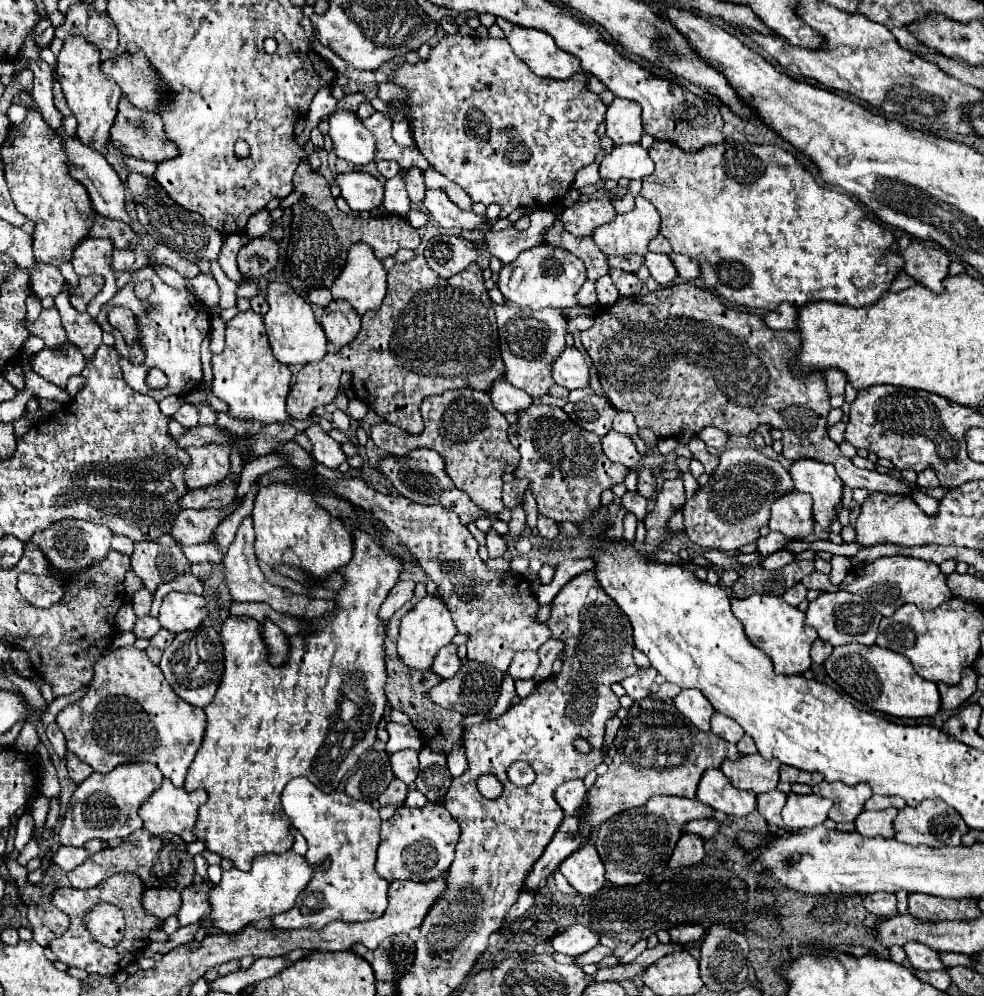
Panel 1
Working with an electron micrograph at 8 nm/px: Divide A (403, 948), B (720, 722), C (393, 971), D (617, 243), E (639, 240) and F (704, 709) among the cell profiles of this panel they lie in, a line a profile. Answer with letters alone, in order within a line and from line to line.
A C
B
D E
F

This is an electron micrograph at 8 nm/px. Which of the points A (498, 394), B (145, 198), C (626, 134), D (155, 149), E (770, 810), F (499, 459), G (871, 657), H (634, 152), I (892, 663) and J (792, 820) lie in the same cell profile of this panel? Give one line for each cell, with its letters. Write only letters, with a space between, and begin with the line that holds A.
A
B
C
D
E
F
G I
H
J

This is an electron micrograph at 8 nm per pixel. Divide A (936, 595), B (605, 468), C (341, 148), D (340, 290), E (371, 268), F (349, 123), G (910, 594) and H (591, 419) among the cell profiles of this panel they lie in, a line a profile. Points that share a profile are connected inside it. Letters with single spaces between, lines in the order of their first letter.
A G
B
C F
D E
H

